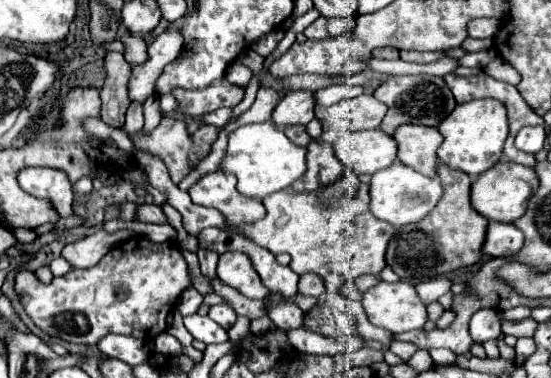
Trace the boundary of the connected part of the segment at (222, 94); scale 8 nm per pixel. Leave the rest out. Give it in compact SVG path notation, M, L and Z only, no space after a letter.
M224 77L218 79L216 83L208 85L206 89L196 89L188 91L176 87L172 90L174 99L178 101L178 107L184 115L190 117L202 117L206 113L212 113L218 107L234 107L242 101L244 89L228 83Z

